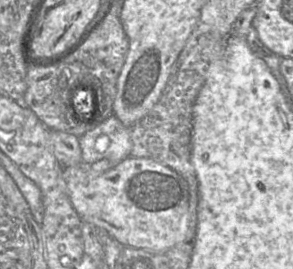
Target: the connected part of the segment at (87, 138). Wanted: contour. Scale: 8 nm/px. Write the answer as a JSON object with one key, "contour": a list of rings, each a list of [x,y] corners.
{"contour":[[[111,115],[78,138],[84,163],[107,159],[112,167],[132,157],[131,127]]]}

